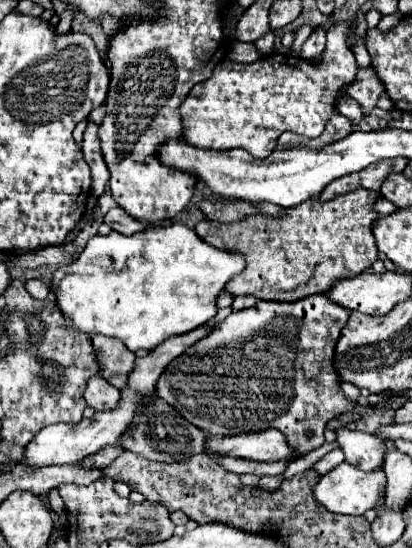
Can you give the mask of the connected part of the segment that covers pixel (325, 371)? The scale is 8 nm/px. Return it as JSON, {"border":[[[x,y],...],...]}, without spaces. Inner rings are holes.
{"border":[[[312,295],[294,303],[256,301],[250,309],[232,311],[222,323],[214,325],[206,339],[196,341],[190,349],[176,357],[158,379],[156,395],[166,399],[166,403],[182,413],[186,421],[212,435],[240,435],[278,429],[284,433],[290,447],[306,455],[324,443],[324,429],[330,419],[356,407],[356,401],[342,393],[342,379],[332,367],[334,347],[348,315],[350,313],[344,307],[330,303],[326,295]],[[306,429],[314,431],[312,439],[304,435]]]}

